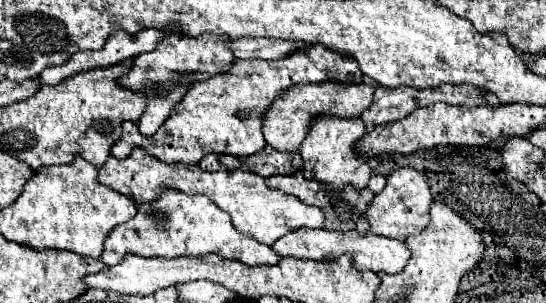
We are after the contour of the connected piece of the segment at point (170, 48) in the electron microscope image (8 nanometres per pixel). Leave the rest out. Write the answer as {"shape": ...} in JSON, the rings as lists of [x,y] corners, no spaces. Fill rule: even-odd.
{"shape":[[[167,35],[167,39],[161,39],[157,43],[155,51],[137,55],[133,59],[131,71],[125,73],[117,83],[129,91],[143,93],[147,97],[147,109],[137,121],[139,133],[145,137],[155,135],[155,131],[167,121],[173,107],[183,99],[187,89],[195,81],[207,81],[215,75],[227,73],[233,65],[233,59],[235,57],[231,55],[231,51],[227,51],[227,41],[213,35],[201,35],[201,37]]]}

